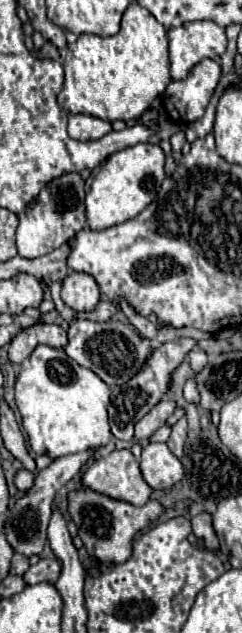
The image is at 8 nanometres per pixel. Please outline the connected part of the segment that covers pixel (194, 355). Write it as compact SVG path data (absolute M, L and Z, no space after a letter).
M194 347L194 349L188 353L188 363L190 363L190 367L198 373L198 371L202 371L202 367L208 363L208 357L206 357L206 353L204 353L200 347Z

